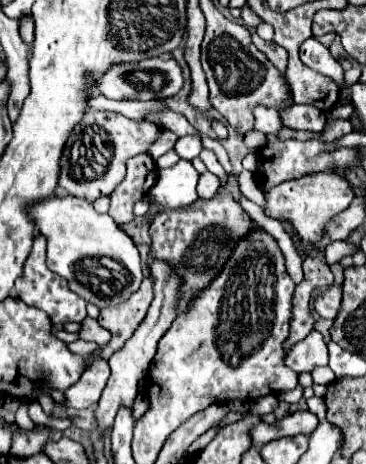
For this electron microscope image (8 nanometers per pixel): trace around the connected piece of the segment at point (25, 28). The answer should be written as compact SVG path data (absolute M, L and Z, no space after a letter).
M20 18L18 24L20 24L20 36L22 36L22 40L32 44L32 38L34 38L34 20L32 18Z

